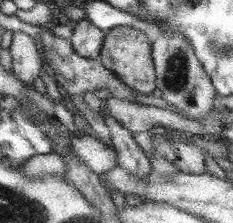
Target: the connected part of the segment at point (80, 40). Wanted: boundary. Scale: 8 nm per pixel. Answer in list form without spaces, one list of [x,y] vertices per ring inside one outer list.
[[[86,19],[71,24],[72,35],[69,38],[71,47],[81,57],[100,59],[103,32]]]

